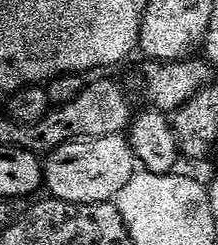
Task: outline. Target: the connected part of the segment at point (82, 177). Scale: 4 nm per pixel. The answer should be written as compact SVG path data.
M111 136L107 139L94 140L88 148L74 154L68 161L54 161L45 168L45 184L53 195L63 204L80 206L110 205L123 191L132 187L137 173L135 149L126 139Z

